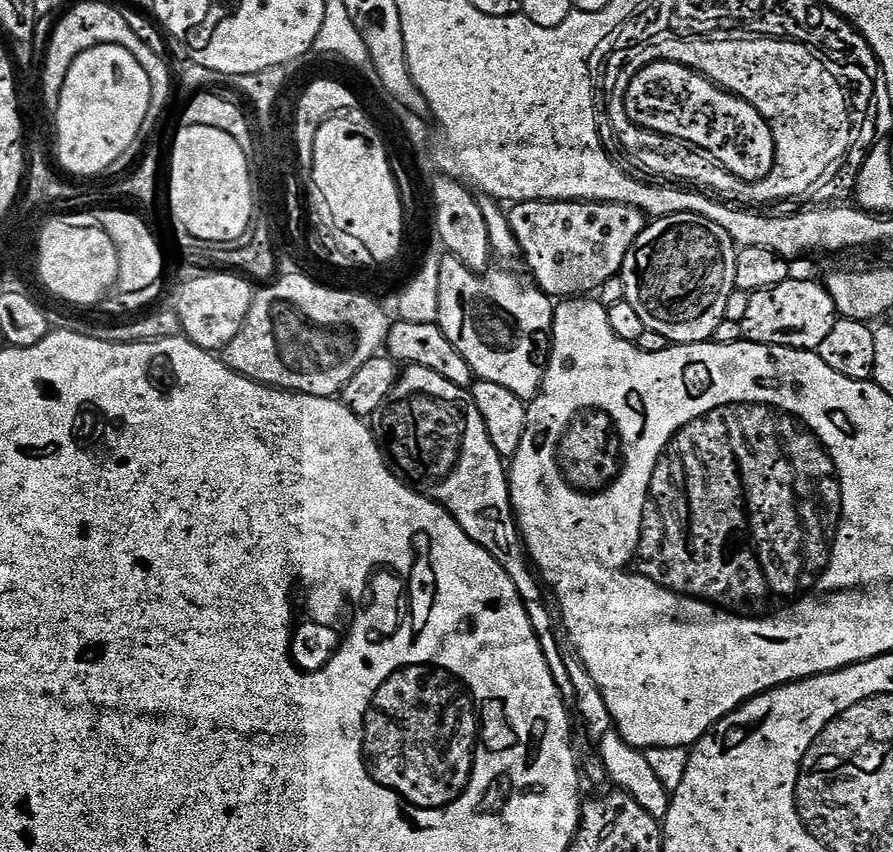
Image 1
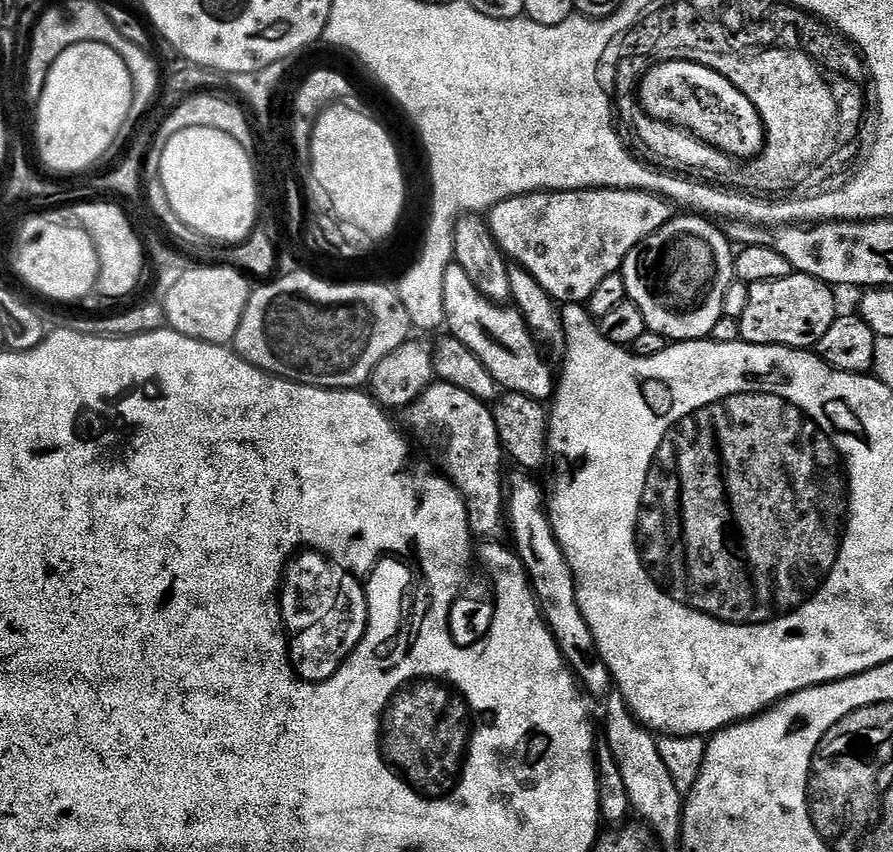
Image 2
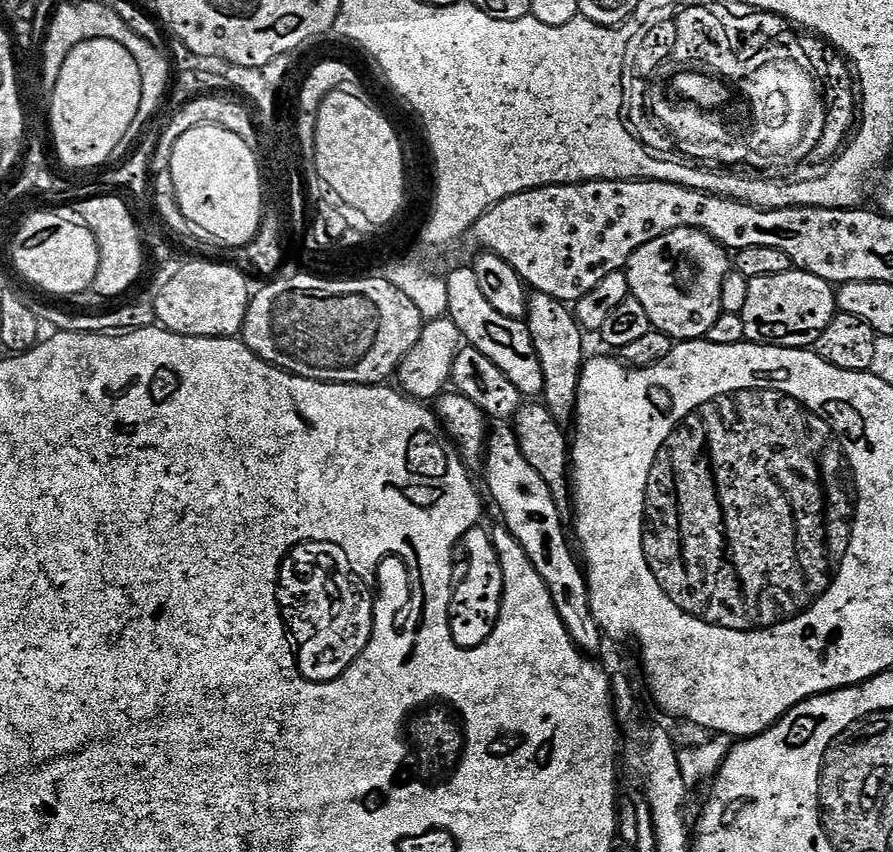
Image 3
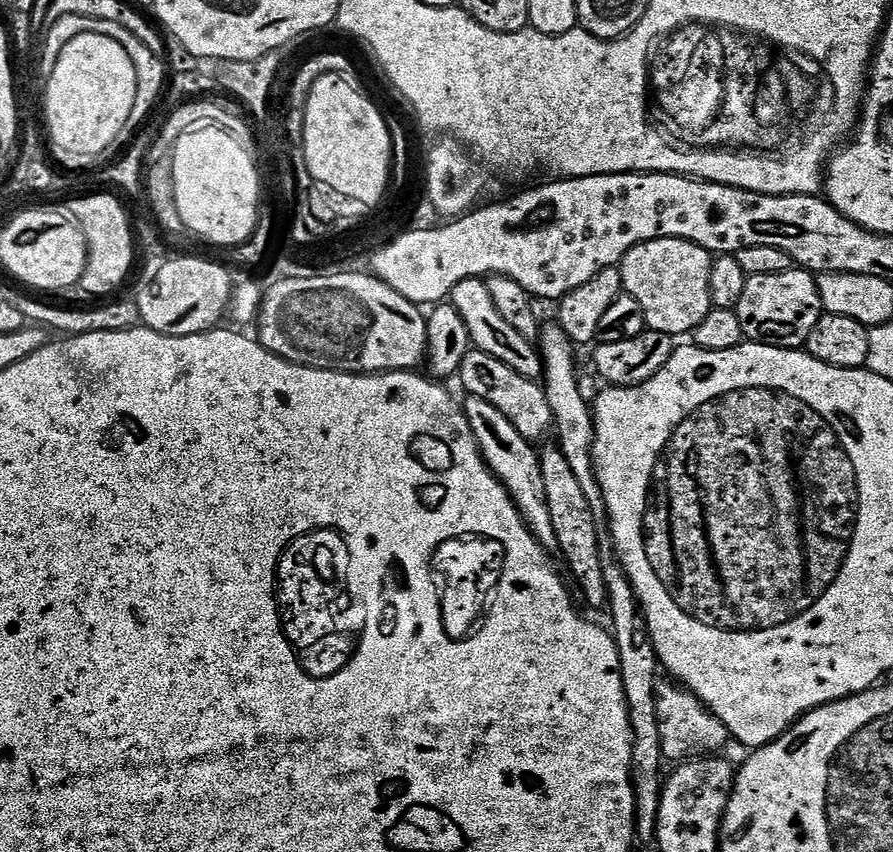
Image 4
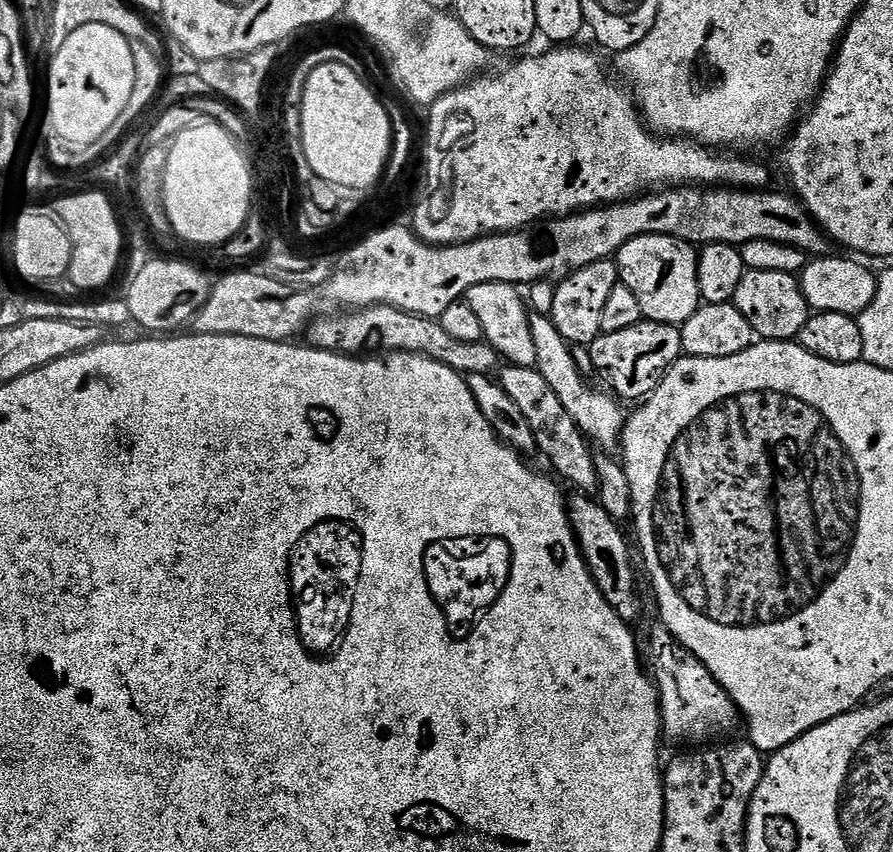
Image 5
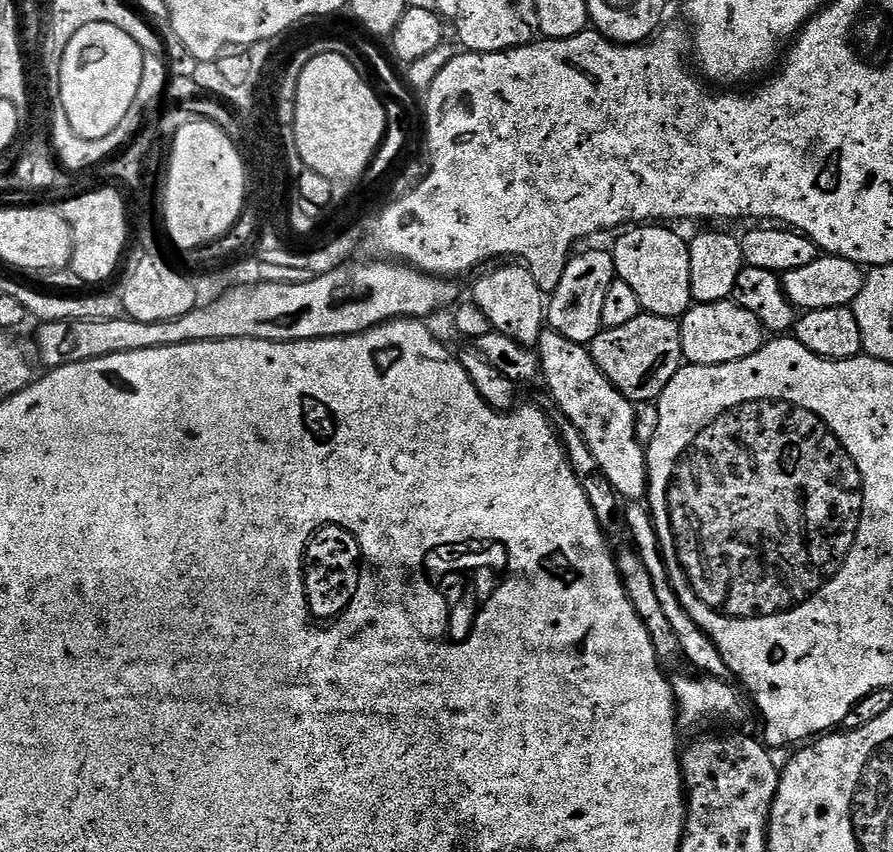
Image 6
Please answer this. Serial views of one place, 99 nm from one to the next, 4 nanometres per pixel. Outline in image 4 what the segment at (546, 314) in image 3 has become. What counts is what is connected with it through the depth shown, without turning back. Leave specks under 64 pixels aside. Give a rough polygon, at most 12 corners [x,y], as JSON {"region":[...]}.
{"region":[[559,322],[538,344],[544,393],[594,514],[606,512],[596,422],[576,377],[577,345]]}

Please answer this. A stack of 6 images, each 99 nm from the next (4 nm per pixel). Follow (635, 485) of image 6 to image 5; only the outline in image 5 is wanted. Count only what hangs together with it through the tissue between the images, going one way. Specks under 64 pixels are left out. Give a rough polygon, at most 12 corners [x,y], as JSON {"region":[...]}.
{"region":[[529,315],[535,368],[597,449],[615,449],[625,413],[584,381],[551,316]]}

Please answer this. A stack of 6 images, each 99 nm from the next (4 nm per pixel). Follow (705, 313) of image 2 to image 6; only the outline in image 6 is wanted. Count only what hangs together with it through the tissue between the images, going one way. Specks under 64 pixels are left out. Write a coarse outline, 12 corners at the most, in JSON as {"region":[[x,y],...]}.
{"region":[[632,226],[611,249],[650,315],[692,307],[689,241]]}

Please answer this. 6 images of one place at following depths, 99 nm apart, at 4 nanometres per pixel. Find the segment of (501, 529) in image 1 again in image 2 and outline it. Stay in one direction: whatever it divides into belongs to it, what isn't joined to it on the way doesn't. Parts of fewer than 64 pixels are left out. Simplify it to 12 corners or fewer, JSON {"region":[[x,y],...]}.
{"region":[[433,382],[405,426],[460,491],[471,535],[506,524],[491,407]]}

